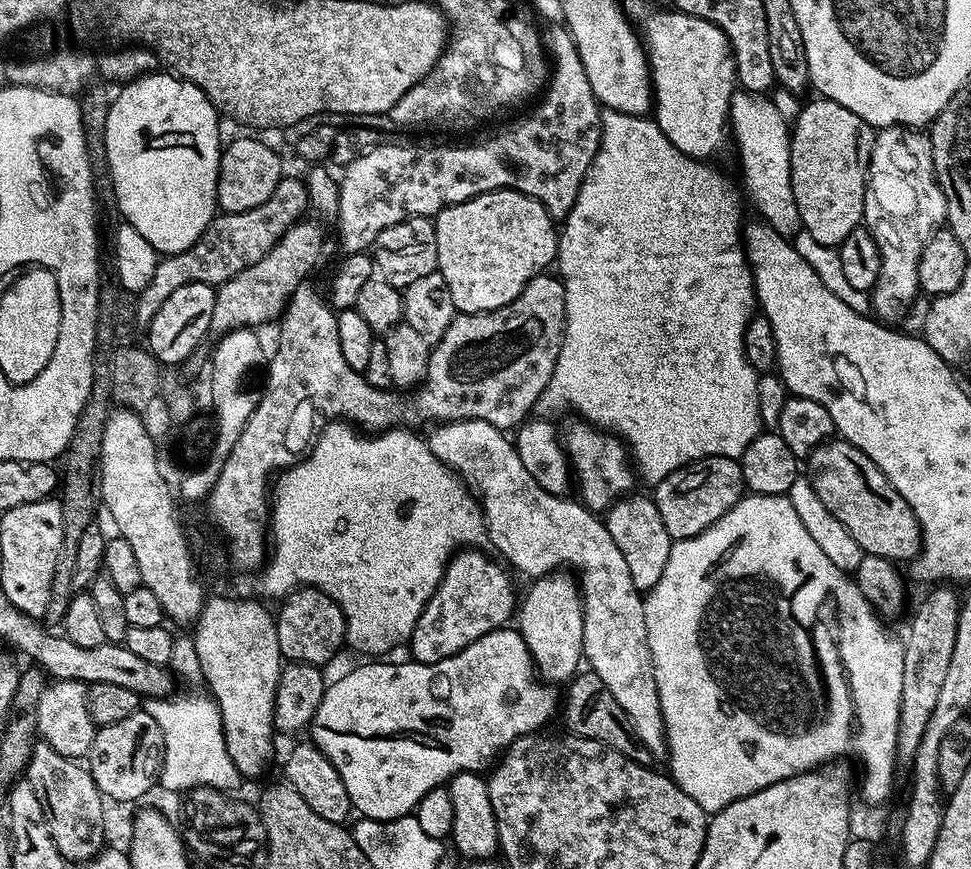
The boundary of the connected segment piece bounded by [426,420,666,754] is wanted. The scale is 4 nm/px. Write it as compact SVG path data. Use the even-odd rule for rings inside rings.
M454 420L436 426L432 437L426 443L432 453L452 469L461 474L474 489L482 520L488 523L488 532L492 535L492 544L505 556L513 569L525 572L528 578L539 578L555 573L555 568L573 568L580 572L582 587L582 603L584 606L584 656L592 663L597 672L599 683L614 694L618 706L626 710L638 738L653 752L660 754L666 748L666 725L664 711L660 708L660 691L656 681L656 667L652 661L652 651L648 641L650 616L644 613L644 600L640 597L641 589L630 574L630 566L626 566L626 554L618 550L614 538L610 538L607 523L599 515L593 514L583 503L568 500L550 494L534 482L530 470L522 466L522 458L518 458L516 445L508 440L501 429L495 428L485 420Z

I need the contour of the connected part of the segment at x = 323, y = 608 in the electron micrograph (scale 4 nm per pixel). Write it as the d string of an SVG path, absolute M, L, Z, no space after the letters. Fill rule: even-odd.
M301 587L293 591L283 604L275 621L280 650L284 658L302 664L324 666L327 660L335 658L336 651L340 647L342 649L345 647L348 619L345 618L344 611L340 609L339 602L331 600L319 588Z

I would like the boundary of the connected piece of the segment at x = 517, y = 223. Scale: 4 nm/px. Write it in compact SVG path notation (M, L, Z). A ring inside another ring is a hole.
M498 188L495 192L471 196L461 204L450 204L436 213L434 223L438 246L436 266L442 278L446 278L446 286L450 286L450 298L454 298L454 306L460 314L493 312L496 308L505 308L556 258L558 228L552 225L555 224L553 217L548 215L542 202L533 196L515 192L513 188Z

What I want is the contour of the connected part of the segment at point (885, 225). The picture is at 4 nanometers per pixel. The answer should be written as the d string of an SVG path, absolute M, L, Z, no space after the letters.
M897 126L882 128L876 132L876 141L872 143L872 157L868 163L868 183L864 190L863 227L874 238L880 251L880 277L871 293L873 305L890 308L894 312L909 309L918 296L918 262L926 242L945 223L948 211L946 198L940 184L936 181L931 139L923 131Z

